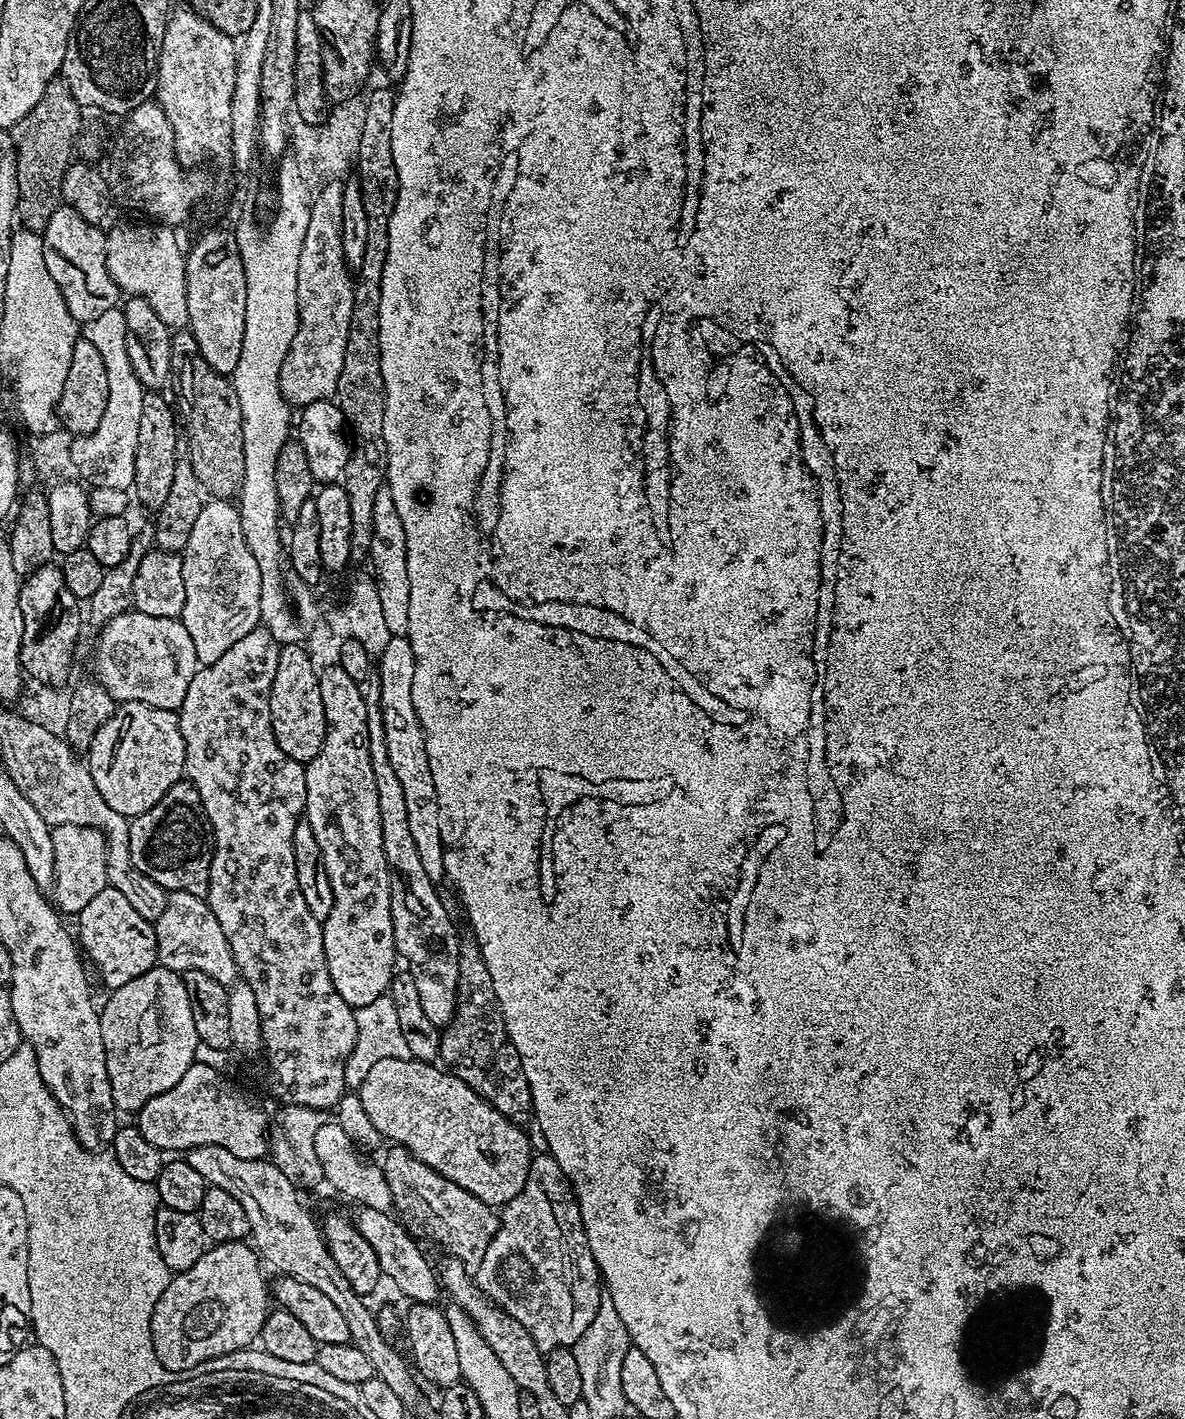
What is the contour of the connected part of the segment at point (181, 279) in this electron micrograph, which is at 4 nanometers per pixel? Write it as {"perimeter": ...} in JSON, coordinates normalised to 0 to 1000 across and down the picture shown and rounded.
{"perimeter":[[[118,156],[122,158],[105,158],[102,161],[98,161],[95,163],[90,164],[91,168],[91,190],[96,196],[96,199],[101,203],[102,206],[107,207],[109,209],[119,209],[123,213],[127,213],[127,216],[130,216],[133,223],[137,224],[137,227],[140,227],[140,230],[146,233],[155,233],[159,230],[159,216],[157,216],[157,190],[155,190],[156,178],[152,178],[152,169],[148,166],[146,161],[142,159],[136,159],[131,156]]]}

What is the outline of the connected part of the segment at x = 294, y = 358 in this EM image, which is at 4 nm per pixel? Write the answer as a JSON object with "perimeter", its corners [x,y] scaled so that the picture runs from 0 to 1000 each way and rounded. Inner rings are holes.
{"perimeter":[[[280,125],[277,128],[278,130],[274,131],[273,133],[271,134],[270,136],[266,136],[263,147],[262,148],[262,159],[258,162],[258,171],[255,171],[255,182],[251,182],[251,216],[253,216],[253,229],[251,230],[251,233],[248,235],[248,241],[245,244],[245,247],[241,249],[241,252],[240,253],[240,257],[238,258],[238,261],[236,261],[236,277],[239,278],[240,281],[243,283],[244,285],[246,286],[256,286],[258,285],[264,285],[265,283],[268,283],[269,282],[275,282],[284,278],[284,273],[285,272],[285,266],[289,264],[289,252],[292,249],[292,241],[294,240],[294,233],[295,233],[295,224],[297,223],[297,219],[299,218],[299,207],[300,206],[300,201],[299,199],[299,195],[296,195],[295,187],[292,184],[290,184],[290,176],[289,175],[289,137],[290,136],[290,130],[288,128],[284,128],[286,126]]]}

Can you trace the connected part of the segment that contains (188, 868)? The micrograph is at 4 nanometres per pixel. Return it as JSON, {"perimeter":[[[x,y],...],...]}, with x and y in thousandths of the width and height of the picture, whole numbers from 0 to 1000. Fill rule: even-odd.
{"perimeter":[[[153,548],[149,553],[143,554],[140,560],[137,560],[135,564],[127,572],[129,576],[135,579],[125,592],[125,603],[118,603],[113,606],[113,610],[120,616],[123,616],[133,624],[142,629],[159,629],[165,631],[175,632],[176,617],[177,616],[178,603],[169,603],[177,589],[177,584],[169,567],[169,560],[161,550]]]}

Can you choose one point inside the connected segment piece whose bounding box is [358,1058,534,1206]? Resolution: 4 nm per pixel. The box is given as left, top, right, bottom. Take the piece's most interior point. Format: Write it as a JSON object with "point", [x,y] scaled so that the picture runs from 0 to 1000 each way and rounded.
{"point":[366,786]}

